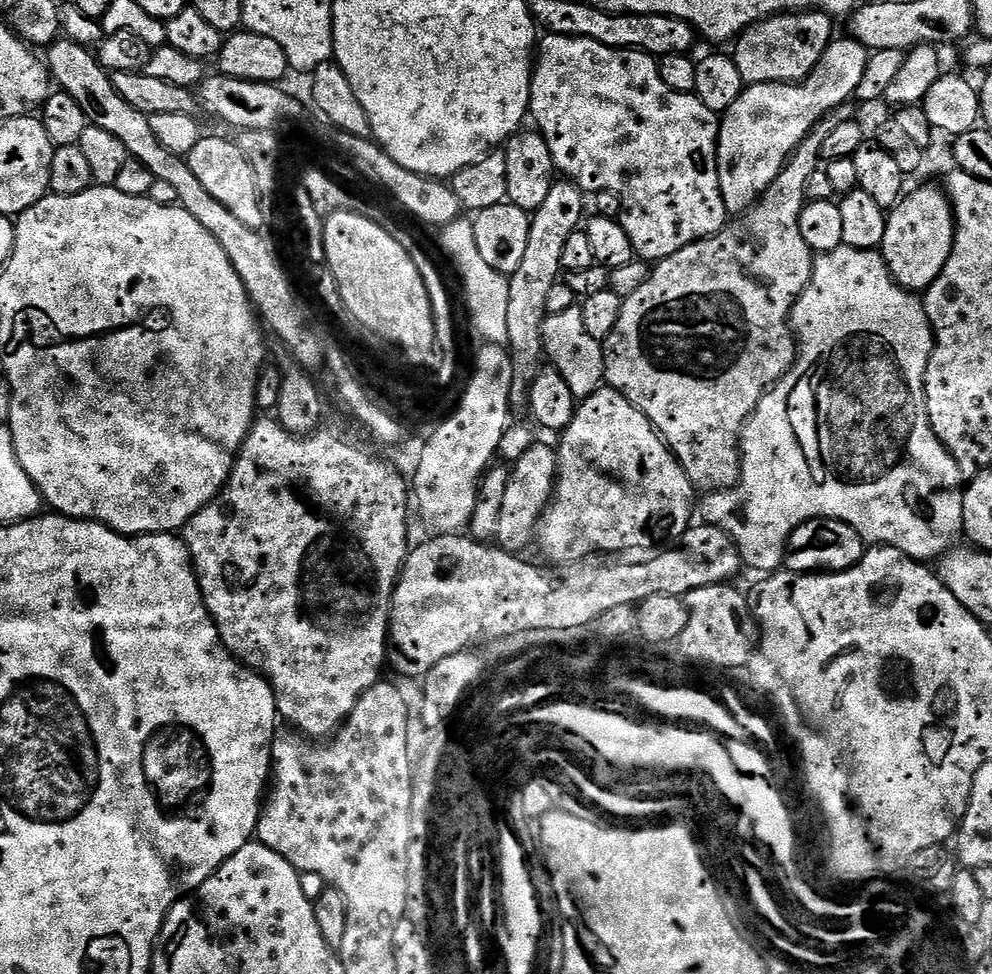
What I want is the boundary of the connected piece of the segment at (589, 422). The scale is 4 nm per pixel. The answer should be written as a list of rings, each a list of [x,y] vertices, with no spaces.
[[[605,386],[599,388],[590,398],[579,401],[570,426],[559,437],[559,440],[560,448],[558,447],[558,467],[556,469],[554,491],[544,515],[540,518],[540,527],[538,529],[538,548],[540,544],[545,558],[553,560],[553,562],[548,562],[556,566],[572,566],[577,562],[584,562],[595,557],[592,556],[595,552],[636,552],[639,548],[650,547],[651,544],[656,547],[656,550],[660,550],[665,546],[679,545],[688,533],[688,529],[693,527],[694,500],[692,504],[692,495],[694,495],[694,489],[686,470],[682,470],[682,466],[676,461],[675,454],[669,450],[668,445],[664,442],[664,437],[657,432],[656,427],[621,392],[615,392],[614,389]]]

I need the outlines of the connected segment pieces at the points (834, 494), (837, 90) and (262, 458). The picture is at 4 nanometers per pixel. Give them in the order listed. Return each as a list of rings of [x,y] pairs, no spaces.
[[[839,248],[833,252],[826,252],[815,257],[812,266],[812,282],[804,287],[804,293],[797,298],[796,304],[792,308],[791,326],[793,333],[798,341],[798,355],[796,363],[792,365],[792,369],[779,380],[775,388],[770,388],[764,397],[758,402],[758,406],[752,412],[752,417],[748,419],[747,424],[744,425],[744,435],[740,437],[740,481],[732,488],[728,488],[724,492],[710,492],[703,497],[704,501],[699,501],[698,516],[700,516],[705,525],[710,528],[717,528],[725,532],[729,538],[734,542],[734,546],[740,552],[740,559],[745,565],[748,564],[756,572],[764,572],[760,574],[775,574],[781,571],[782,565],[786,560],[786,553],[788,550],[788,539],[791,538],[793,530],[798,526],[802,526],[811,520],[841,520],[846,522],[851,528],[863,538],[865,545],[868,546],[891,546],[902,550],[914,560],[921,562],[932,562],[937,558],[943,557],[944,553],[949,551],[957,543],[956,539],[961,539],[964,531],[964,488],[962,487],[962,473],[960,468],[954,462],[954,458],[942,446],[942,442],[934,434],[934,430],[930,426],[930,418],[926,410],[926,390],[924,389],[924,379],[926,378],[926,366],[932,357],[932,346],[934,337],[932,335],[932,327],[928,321],[928,315],[924,309],[924,301],[919,295],[913,294],[900,287],[899,284],[893,280],[891,274],[888,273],[888,267],[884,261],[883,255],[869,254],[867,252],[857,252],[855,248]]]
[[[851,38],[833,39],[818,66],[798,84],[749,84],[720,123],[716,161],[719,188],[731,217],[744,215],[764,195],[813,128],[855,97],[866,74],[869,51]]]
[[[269,418],[257,419],[253,423],[248,437],[244,440],[244,444],[240,448],[238,455],[235,457],[236,465],[232,468],[232,477],[228,480],[228,485],[223,485],[222,491],[212,503],[208,504],[197,516],[188,523],[187,528],[183,529],[182,539],[187,544],[192,562],[196,569],[196,580],[200,583],[200,593],[204,599],[204,604],[208,607],[208,612],[212,616],[212,620],[216,623],[218,634],[222,638],[222,642],[226,645],[229,652],[240,661],[246,668],[252,669],[253,672],[260,673],[268,684],[272,687],[272,692],[276,696],[276,711],[281,721],[289,720],[291,727],[295,731],[309,738],[331,738],[339,732],[340,728],[347,720],[348,715],[354,710],[354,706],[358,706],[358,698],[362,698],[362,694],[374,685],[381,683],[384,672],[384,664],[390,660],[390,629],[392,626],[392,600],[396,597],[396,585],[400,582],[400,575],[404,572],[404,563],[408,561],[410,551],[410,543],[408,544],[408,504],[410,508],[410,484],[407,479],[400,477],[400,472],[396,468],[391,468],[384,460],[379,460],[376,456],[371,456],[364,448],[359,448],[356,444],[351,444],[348,440],[343,440],[340,436],[335,436],[332,432],[324,432],[325,430],[317,430],[311,436],[295,436],[290,434],[280,425],[279,420]]]

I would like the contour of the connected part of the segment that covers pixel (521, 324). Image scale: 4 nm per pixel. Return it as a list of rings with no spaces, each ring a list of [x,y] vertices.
[[[566,178],[553,183],[550,194],[546,194],[546,202],[542,202],[542,206],[538,206],[538,210],[531,213],[530,242],[526,242],[526,255],[522,258],[522,266],[518,266],[518,270],[514,270],[514,274],[508,277],[510,306],[506,310],[506,347],[512,358],[510,402],[516,410],[527,409],[528,388],[545,359],[544,319],[549,316],[546,298],[550,298],[550,290],[554,290],[554,286],[561,279],[562,250],[565,249],[570,234],[581,231],[585,223],[584,200],[586,196],[581,192],[579,184]]]

